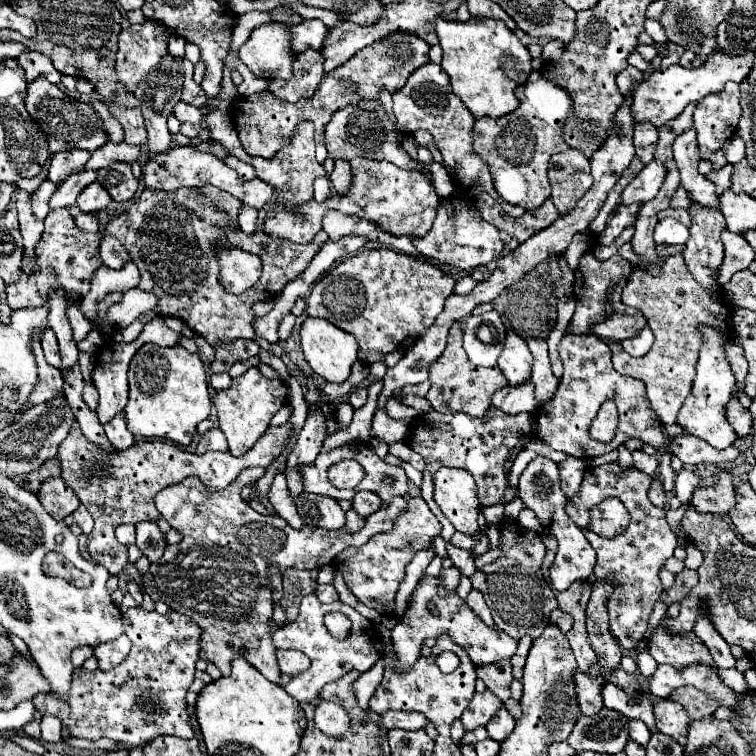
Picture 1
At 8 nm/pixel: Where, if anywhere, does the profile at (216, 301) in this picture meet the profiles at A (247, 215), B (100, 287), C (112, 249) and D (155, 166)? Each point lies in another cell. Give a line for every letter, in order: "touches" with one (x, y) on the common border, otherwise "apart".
A: touches (255, 228)
B: touches (138, 271)
C: touches (120, 244)
D: touches (170, 190)

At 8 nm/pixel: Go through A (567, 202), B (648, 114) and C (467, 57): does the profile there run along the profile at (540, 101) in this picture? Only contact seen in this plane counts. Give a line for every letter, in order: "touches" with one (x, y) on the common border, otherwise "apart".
A: touches (547, 171)
B: apart
C: touches (515, 95)

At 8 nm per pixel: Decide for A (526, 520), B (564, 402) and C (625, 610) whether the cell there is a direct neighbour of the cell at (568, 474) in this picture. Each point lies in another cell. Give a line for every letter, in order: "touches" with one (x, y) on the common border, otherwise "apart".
A: apart
B: touches (577, 457)
C: touches (580, 483)

